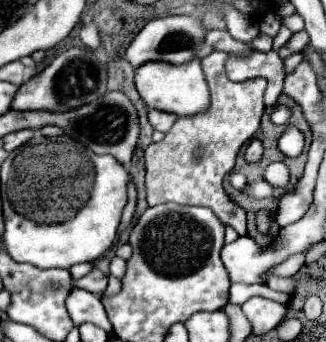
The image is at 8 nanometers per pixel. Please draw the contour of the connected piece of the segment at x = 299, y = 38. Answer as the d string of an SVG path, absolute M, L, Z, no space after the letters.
M301 30L291 36L289 41L286 43L287 47L294 53L302 52L309 44L309 36L305 30Z

